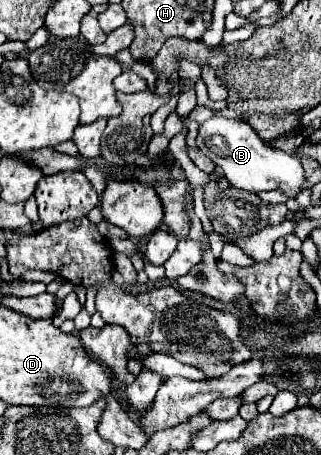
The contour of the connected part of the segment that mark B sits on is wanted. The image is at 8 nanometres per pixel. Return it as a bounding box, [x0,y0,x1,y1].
[197,117,305,199]

